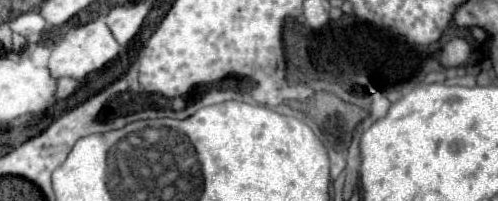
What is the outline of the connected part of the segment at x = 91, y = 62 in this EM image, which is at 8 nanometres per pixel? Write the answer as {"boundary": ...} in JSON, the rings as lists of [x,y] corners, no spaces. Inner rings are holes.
{"boundary":[[[100,17],[96,21],[90,21],[88,25],[82,25],[82,27],[76,27],[70,31],[68,39],[62,41],[50,57],[50,71],[58,79],[66,77],[66,75],[74,77],[74,79],[84,79],[88,73],[102,69],[106,63],[110,63],[114,57],[118,57],[118,53],[120,53],[120,43],[114,39],[110,27],[106,27],[104,17]]]}

